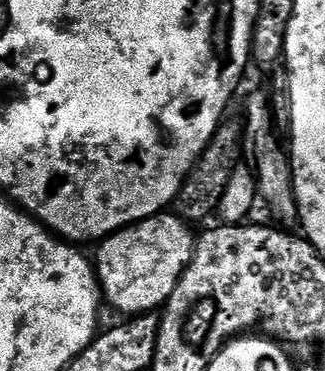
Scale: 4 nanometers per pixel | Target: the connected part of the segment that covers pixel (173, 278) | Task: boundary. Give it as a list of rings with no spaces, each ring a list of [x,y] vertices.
[[[164,212],[102,239],[93,265],[106,305],[108,302],[123,316],[149,314],[166,306],[169,296],[173,296],[173,288],[177,288],[185,268],[195,255],[197,238],[194,233],[191,235],[190,229],[192,227],[184,219]]]

